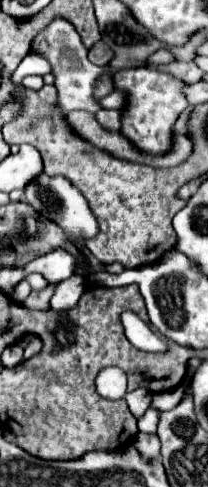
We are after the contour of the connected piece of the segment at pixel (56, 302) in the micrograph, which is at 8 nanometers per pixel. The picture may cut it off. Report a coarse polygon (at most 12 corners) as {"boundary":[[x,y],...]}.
{"boundary":[[84,276],[58,284],[50,300],[56,310],[70,310],[84,292]]}

